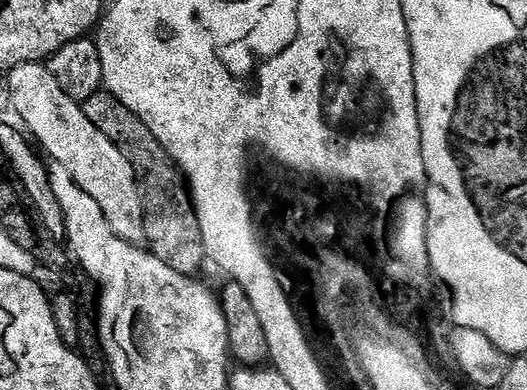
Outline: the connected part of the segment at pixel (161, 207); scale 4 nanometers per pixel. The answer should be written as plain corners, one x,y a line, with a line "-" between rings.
101,89
94,97
82,104
86,117
118,145
118,149
130,161
140,189
140,200
144,206
144,238
153,255
157,255
170,269
192,277
206,263
202,229
198,225
196,207
188,190
188,184
179,167
162,149
158,137
146,129
146,125
122,101
118,101

